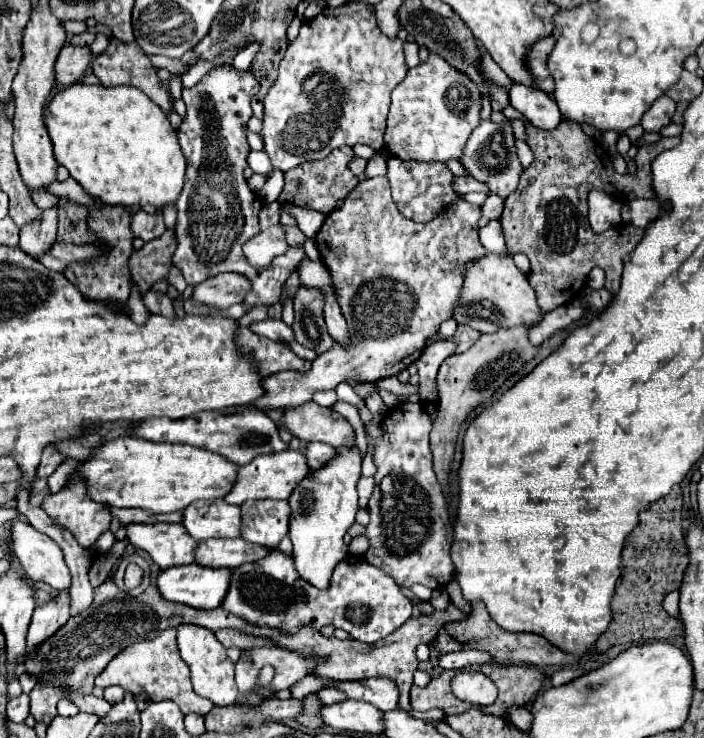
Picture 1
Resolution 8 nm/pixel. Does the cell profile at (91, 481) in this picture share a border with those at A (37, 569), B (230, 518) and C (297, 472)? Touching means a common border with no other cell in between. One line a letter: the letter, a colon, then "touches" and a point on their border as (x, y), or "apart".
A: apart
B: touches (201, 499)
C: touches (232, 483)

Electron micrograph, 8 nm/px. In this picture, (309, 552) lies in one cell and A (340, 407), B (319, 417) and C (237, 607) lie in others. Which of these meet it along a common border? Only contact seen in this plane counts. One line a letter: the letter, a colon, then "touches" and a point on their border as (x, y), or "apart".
A: touches (359, 449)
B: touches (345, 445)
C: touches (310, 582)

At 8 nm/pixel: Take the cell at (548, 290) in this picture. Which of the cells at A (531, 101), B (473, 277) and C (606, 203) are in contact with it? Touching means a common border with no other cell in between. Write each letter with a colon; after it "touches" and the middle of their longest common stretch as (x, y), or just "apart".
A: touches (543, 128)
B: touches (536, 295)
C: touches (587, 210)

